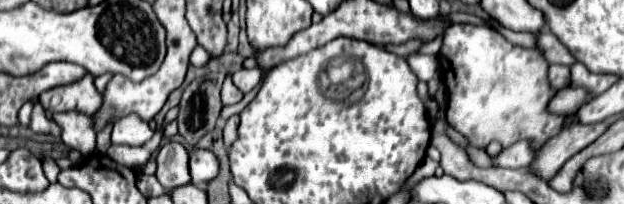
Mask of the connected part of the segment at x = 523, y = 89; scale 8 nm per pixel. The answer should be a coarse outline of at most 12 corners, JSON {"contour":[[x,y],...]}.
{"contour":[[457,23],[437,53],[471,145],[561,133],[539,51]]}

